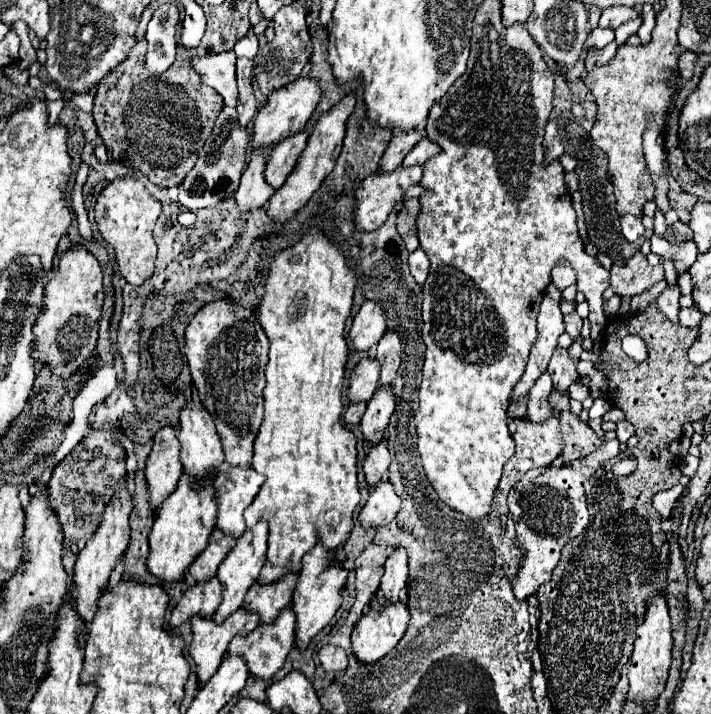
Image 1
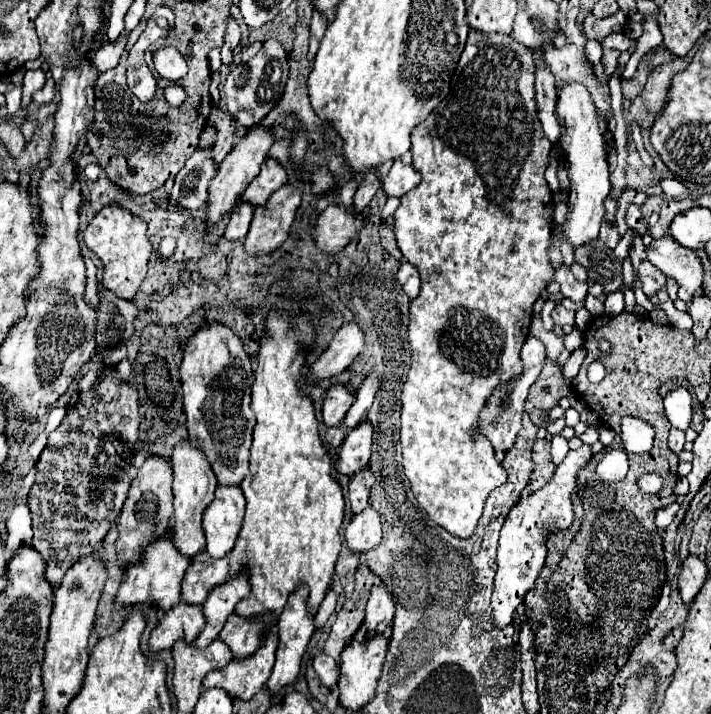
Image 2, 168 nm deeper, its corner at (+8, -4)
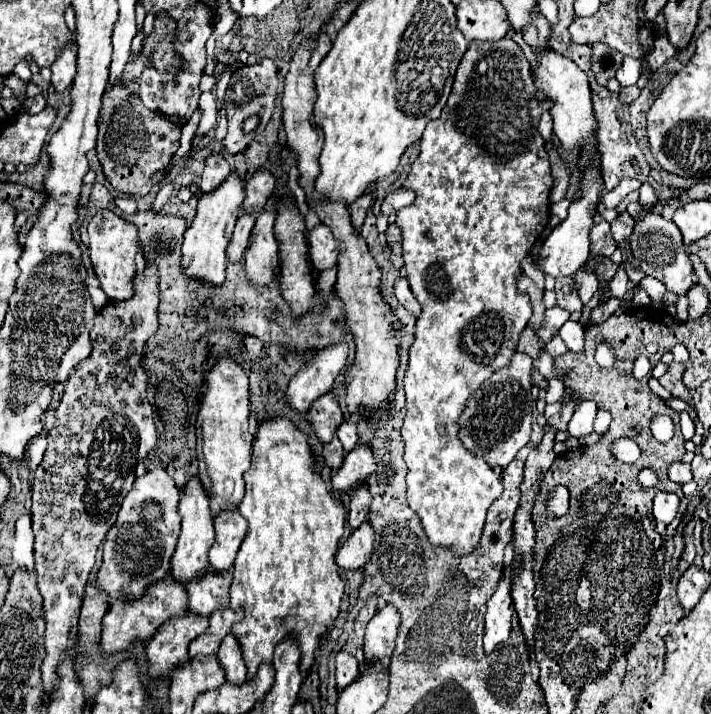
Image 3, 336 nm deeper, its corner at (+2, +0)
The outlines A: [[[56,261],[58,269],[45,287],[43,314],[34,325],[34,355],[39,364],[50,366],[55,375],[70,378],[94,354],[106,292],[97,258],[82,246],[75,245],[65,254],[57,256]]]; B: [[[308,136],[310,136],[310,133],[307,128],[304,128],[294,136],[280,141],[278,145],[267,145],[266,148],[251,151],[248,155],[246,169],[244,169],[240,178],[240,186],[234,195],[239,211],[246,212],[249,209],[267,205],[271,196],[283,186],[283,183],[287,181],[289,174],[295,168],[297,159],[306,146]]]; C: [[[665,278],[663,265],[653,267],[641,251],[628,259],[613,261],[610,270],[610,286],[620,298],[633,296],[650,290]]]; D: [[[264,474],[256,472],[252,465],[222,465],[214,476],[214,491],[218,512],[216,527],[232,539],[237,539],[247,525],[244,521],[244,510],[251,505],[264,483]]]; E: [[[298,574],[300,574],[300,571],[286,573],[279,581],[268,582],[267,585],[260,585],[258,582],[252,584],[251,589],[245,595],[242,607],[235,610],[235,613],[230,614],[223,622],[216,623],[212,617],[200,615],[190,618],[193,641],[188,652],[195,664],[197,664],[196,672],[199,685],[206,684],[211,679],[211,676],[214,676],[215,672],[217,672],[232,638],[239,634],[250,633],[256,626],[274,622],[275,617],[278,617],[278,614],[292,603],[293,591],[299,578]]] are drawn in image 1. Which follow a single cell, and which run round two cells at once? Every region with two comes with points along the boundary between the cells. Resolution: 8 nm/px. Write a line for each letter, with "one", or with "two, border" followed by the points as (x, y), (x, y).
A: one
B: two, border (274, 145), (263, 169), (263, 177), (276, 190)
C: one
D: one
E: two, border (242, 607), (254, 612), (259, 617), (260, 624)

